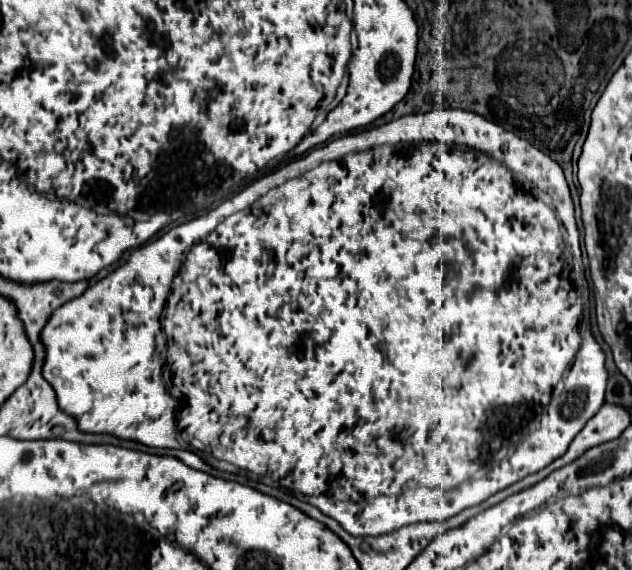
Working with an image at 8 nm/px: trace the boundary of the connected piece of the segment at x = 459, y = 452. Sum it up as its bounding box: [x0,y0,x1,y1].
[43,110,609,536]

